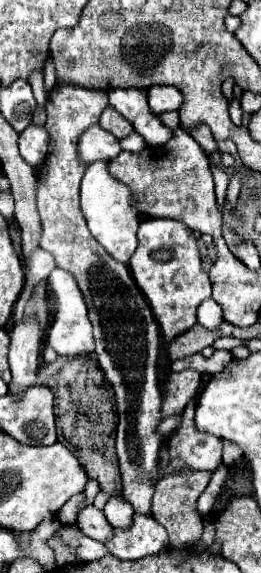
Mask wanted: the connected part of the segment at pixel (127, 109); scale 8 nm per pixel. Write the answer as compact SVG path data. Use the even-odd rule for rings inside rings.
M112 89L108 91L110 107L114 107L138 135L144 137L148 147L160 147L170 137L172 131L162 125L162 121L148 109L146 93L140 89Z

